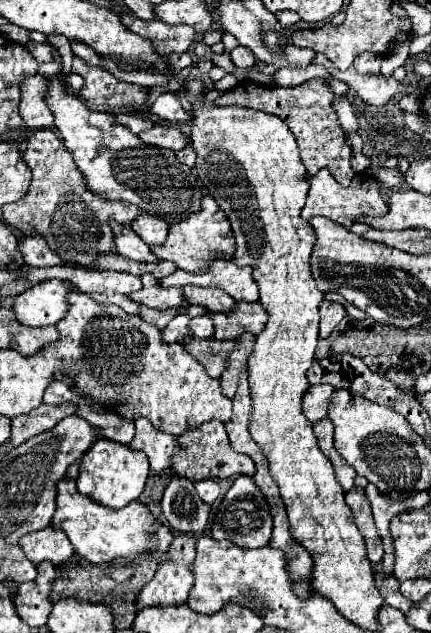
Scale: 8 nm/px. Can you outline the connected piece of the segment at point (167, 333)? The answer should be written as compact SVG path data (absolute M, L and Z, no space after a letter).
M187 314L175 316L175 318L161 330L163 342L179 342L179 340L183 340L183 338L189 338L189 334L187 334L187 330L185 330L187 324L189 324L189 316L187 316Z

